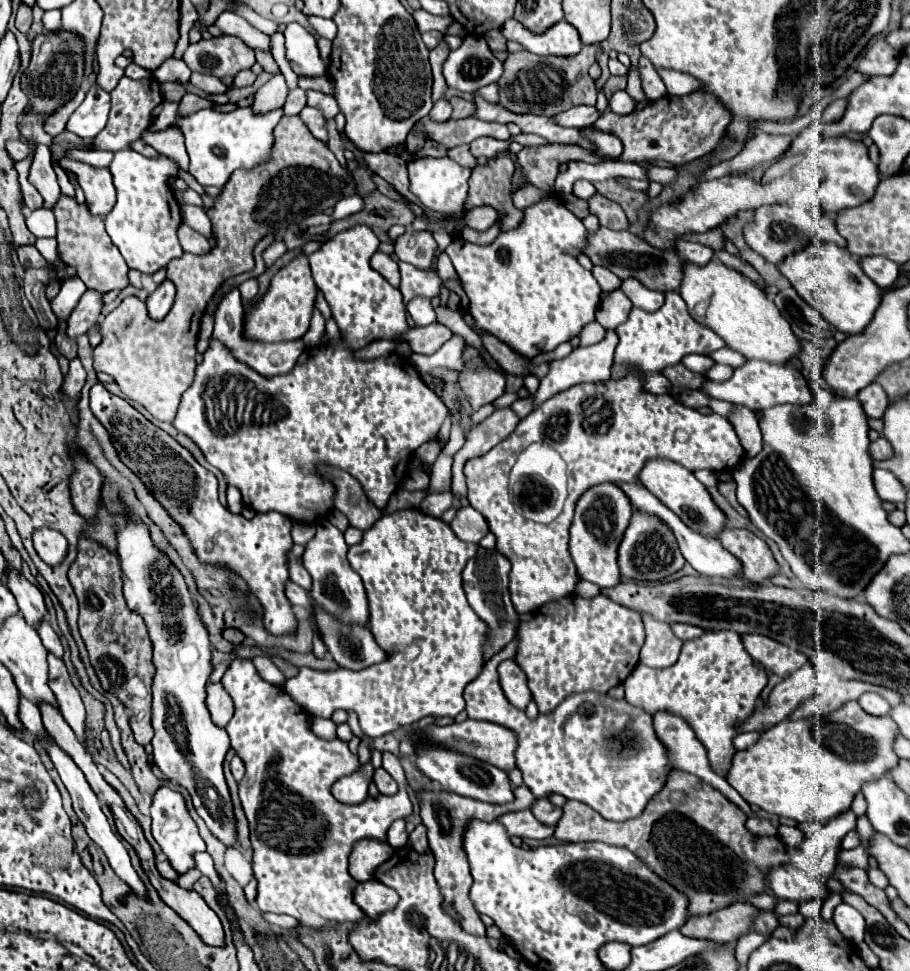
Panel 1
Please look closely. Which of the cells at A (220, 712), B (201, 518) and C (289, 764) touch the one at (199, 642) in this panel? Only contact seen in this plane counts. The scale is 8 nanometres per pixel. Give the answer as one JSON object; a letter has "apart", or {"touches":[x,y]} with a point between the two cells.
{"A":{"touches":[209,710]},"B":"apart","C":{"touches":[229,737]}}

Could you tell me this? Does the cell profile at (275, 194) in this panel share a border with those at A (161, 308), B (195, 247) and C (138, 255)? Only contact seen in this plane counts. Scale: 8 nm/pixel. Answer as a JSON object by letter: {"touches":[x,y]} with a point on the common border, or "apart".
{"A":{"touches":[169,308]},"B":{"touches":[197,254]},"C":{"touches":[174,258]}}

